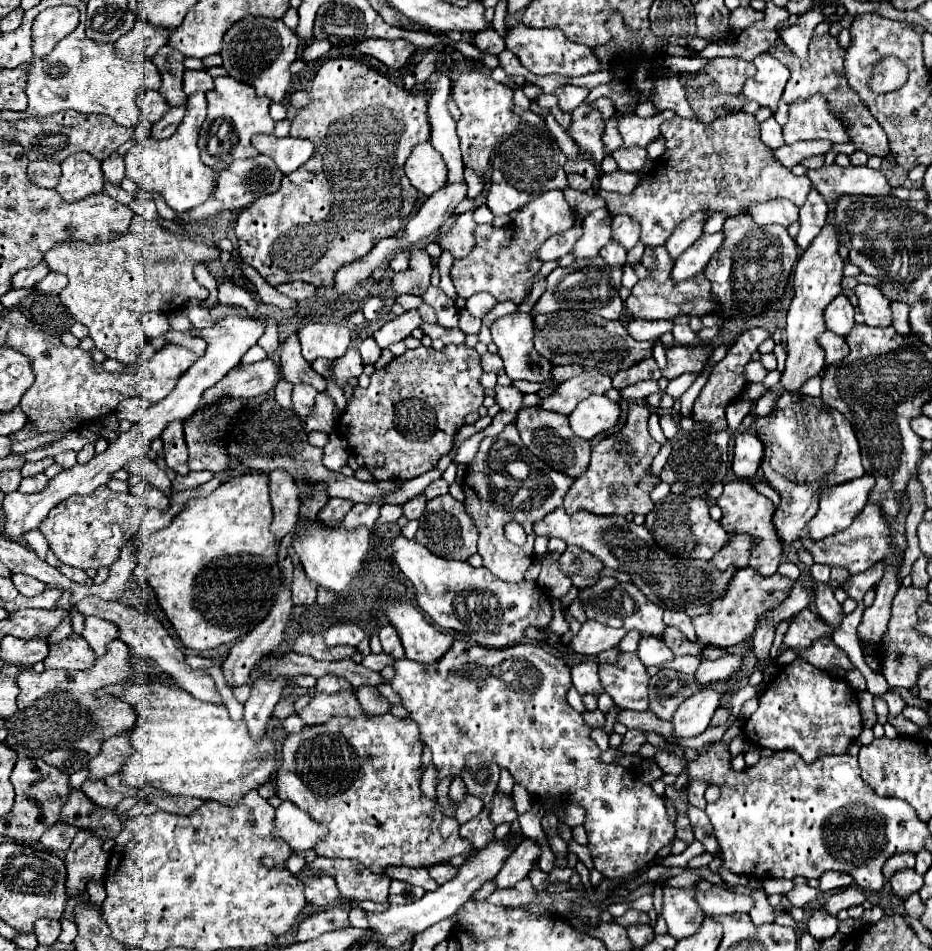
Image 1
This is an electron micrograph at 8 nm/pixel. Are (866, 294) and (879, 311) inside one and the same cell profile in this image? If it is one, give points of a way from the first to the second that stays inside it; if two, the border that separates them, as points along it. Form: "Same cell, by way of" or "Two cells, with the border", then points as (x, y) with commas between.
Same cell, by way of (875, 302)

